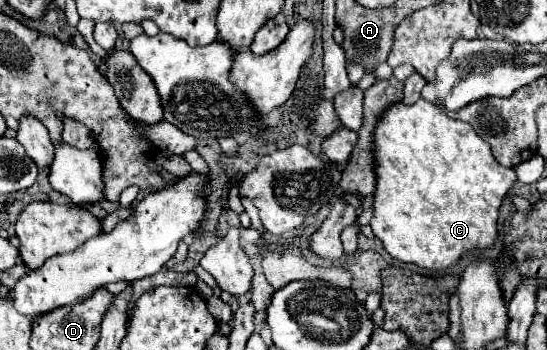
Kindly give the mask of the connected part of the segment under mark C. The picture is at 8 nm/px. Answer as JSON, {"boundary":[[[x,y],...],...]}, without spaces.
{"boundary":[[[419,99],[413,105],[391,105],[375,127],[375,215],[371,227],[387,253],[423,269],[447,269],[471,249],[489,249],[495,245],[499,229],[499,209],[505,195],[515,185],[517,175],[511,167],[501,167],[489,143],[485,143],[465,121],[447,117],[437,105]]]}

